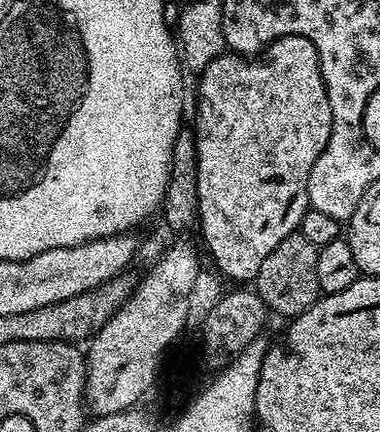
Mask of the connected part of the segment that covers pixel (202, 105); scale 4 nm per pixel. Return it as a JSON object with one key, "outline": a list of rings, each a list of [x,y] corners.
{"outline":[[[287,36],[277,38],[270,46],[265,47],[260,56],[242,56],[232,52],[224,52],[217,59],[211,60],[205,70],[199,74],[201,83],[197,86],[197,126],[195,125],[197,148],[197,217],[201,234],[205,237],[205,246],[213,257],[213,262],[229,278],[234,278],[234,283],[249,284],[254,281],[263,268],[263,260],[283,244],[287,236],[291,236],[300,227],[309,205],[309,177],[315,160],[325,150],[331,136],[331,104],[329,103],[329,89],[325,87],[323,73],[323,54],[311,40],[303,36]]]}

